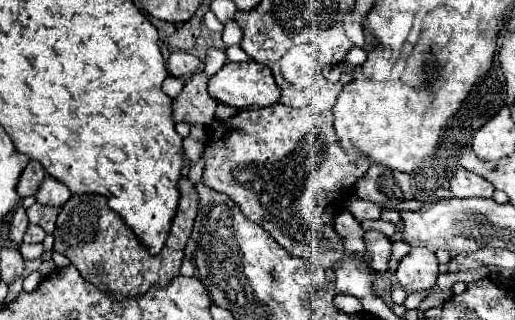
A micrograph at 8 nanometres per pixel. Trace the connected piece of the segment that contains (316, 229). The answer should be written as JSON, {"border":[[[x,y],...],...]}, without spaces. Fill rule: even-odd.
{"border":[[[194,73],[186,77],[182,93],[172,101],[172,119],[176,123],[184,121],[188,125],[204,125],[210,133],[210,141],[204,147],[204,177],[206,183],[214,191],[222,191],[230,195],[244,211],[246,217],[252,217],[256,223],[264,223],[264,229],[290,253],[332,269],[332,265],[342,259],[346,253],[340,235],[334,231],[334,215],[340,203],[352,193],[354,183],[368,171],[370,161],[358,157],[358,153],[346,153],[338,145],[338,137],[334,133],[334,115],[332,111],[318,111],[314,107],[294,109],[282,103],[274,107],[264,107],[258,111],[238,111],[234,117],[226,121],[216,119],[216,101],[210,97],[206,89],[206,75]]]}

